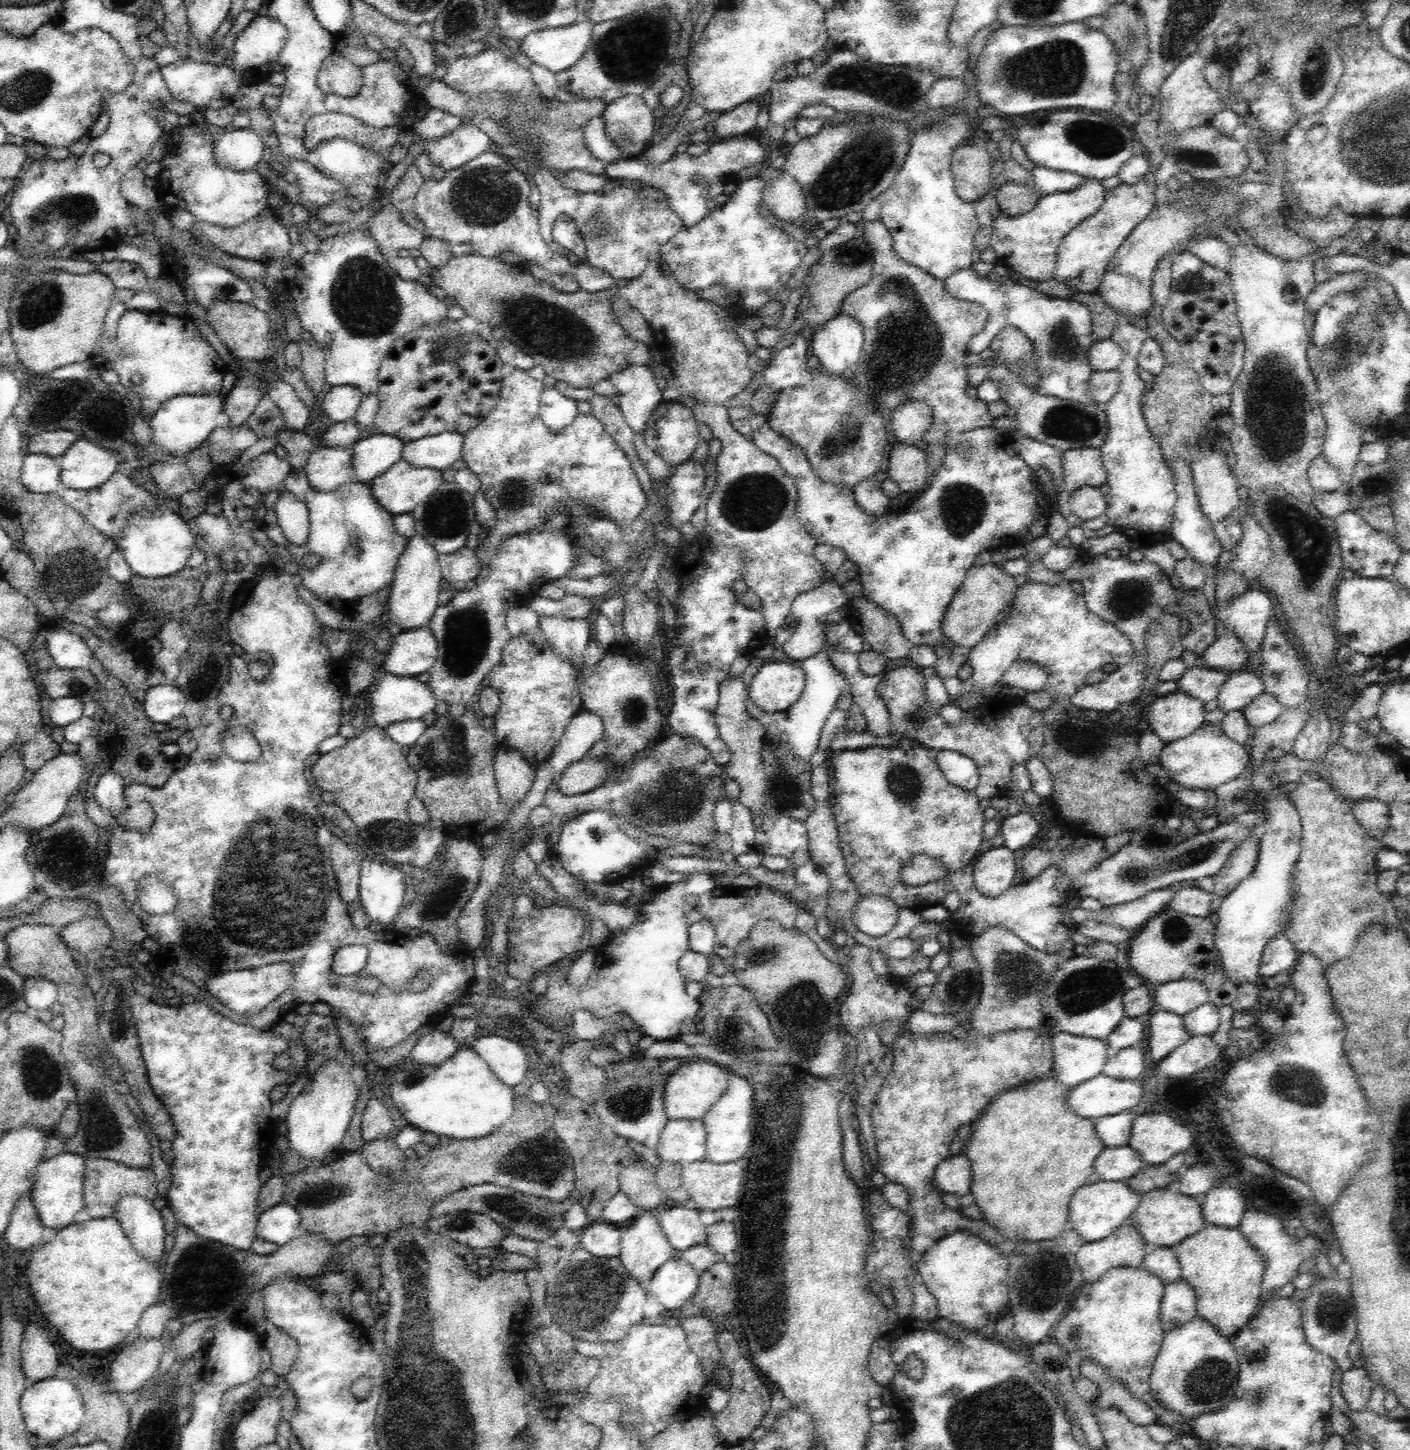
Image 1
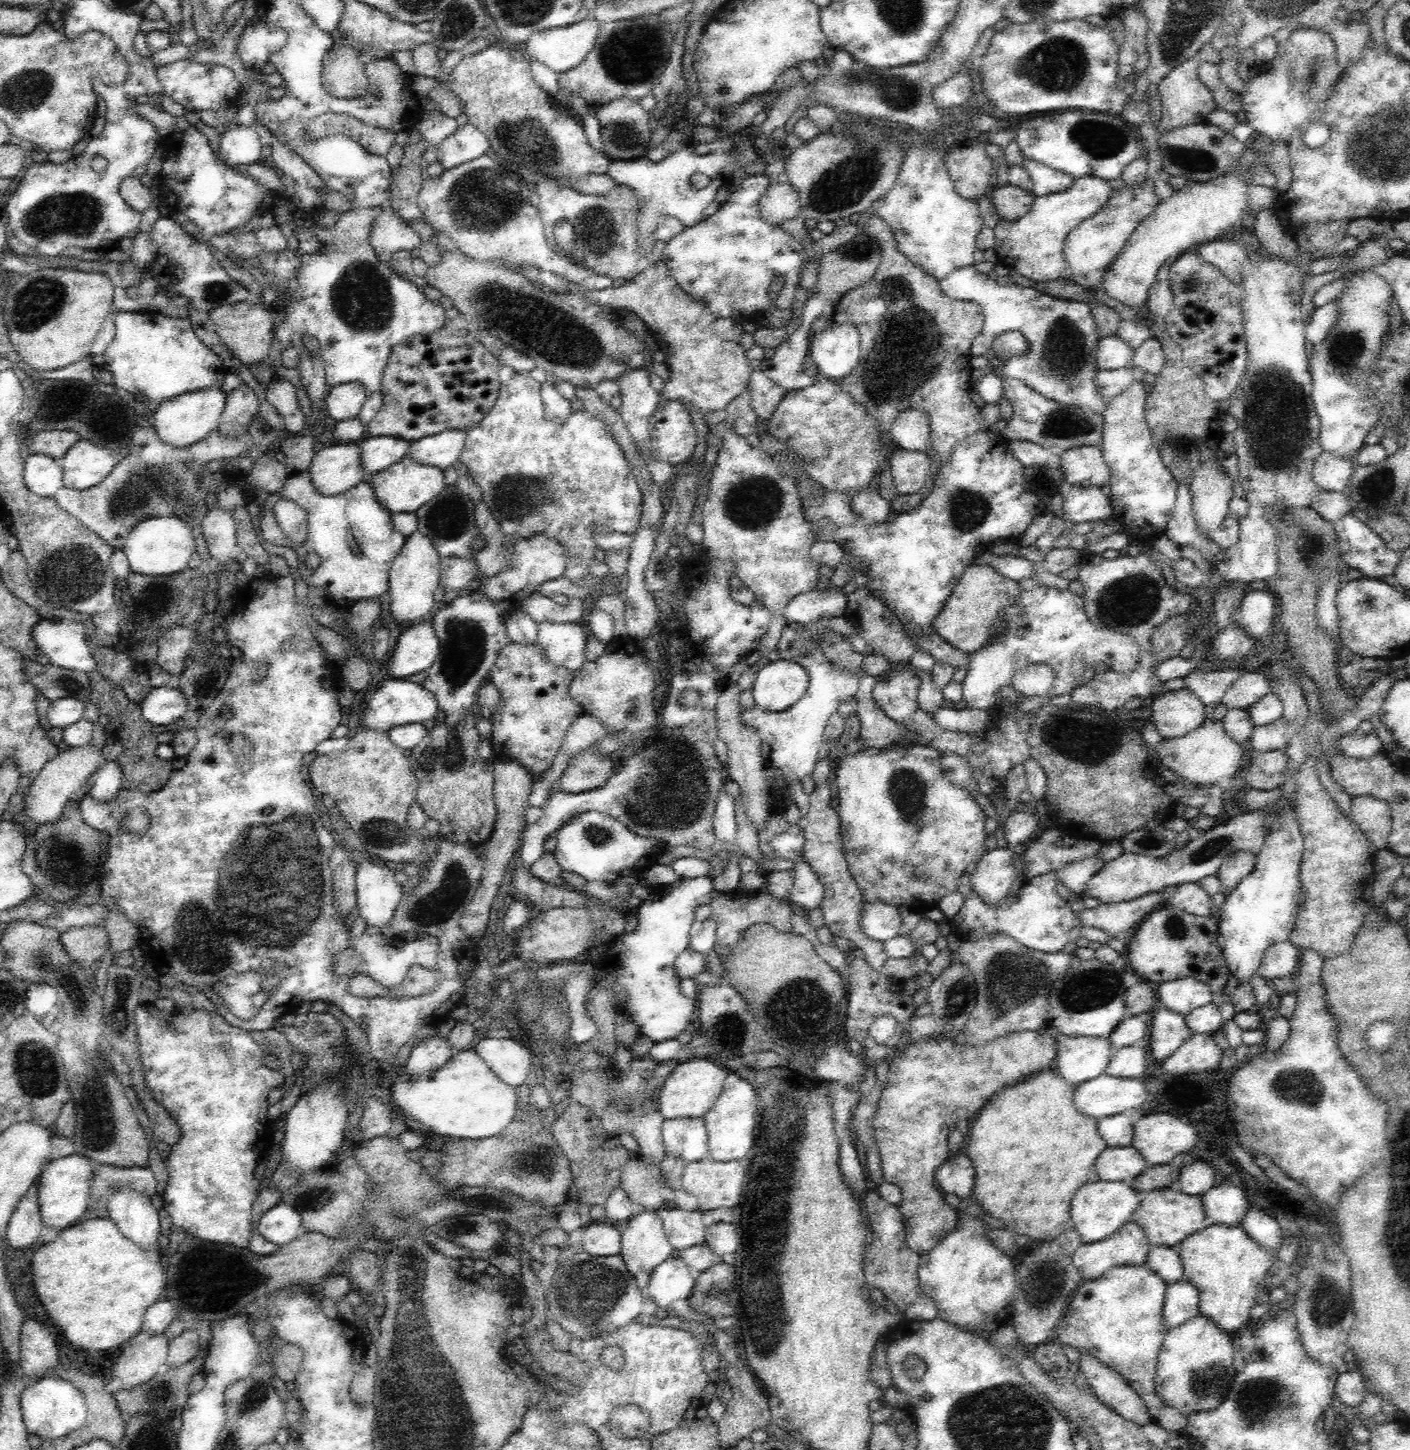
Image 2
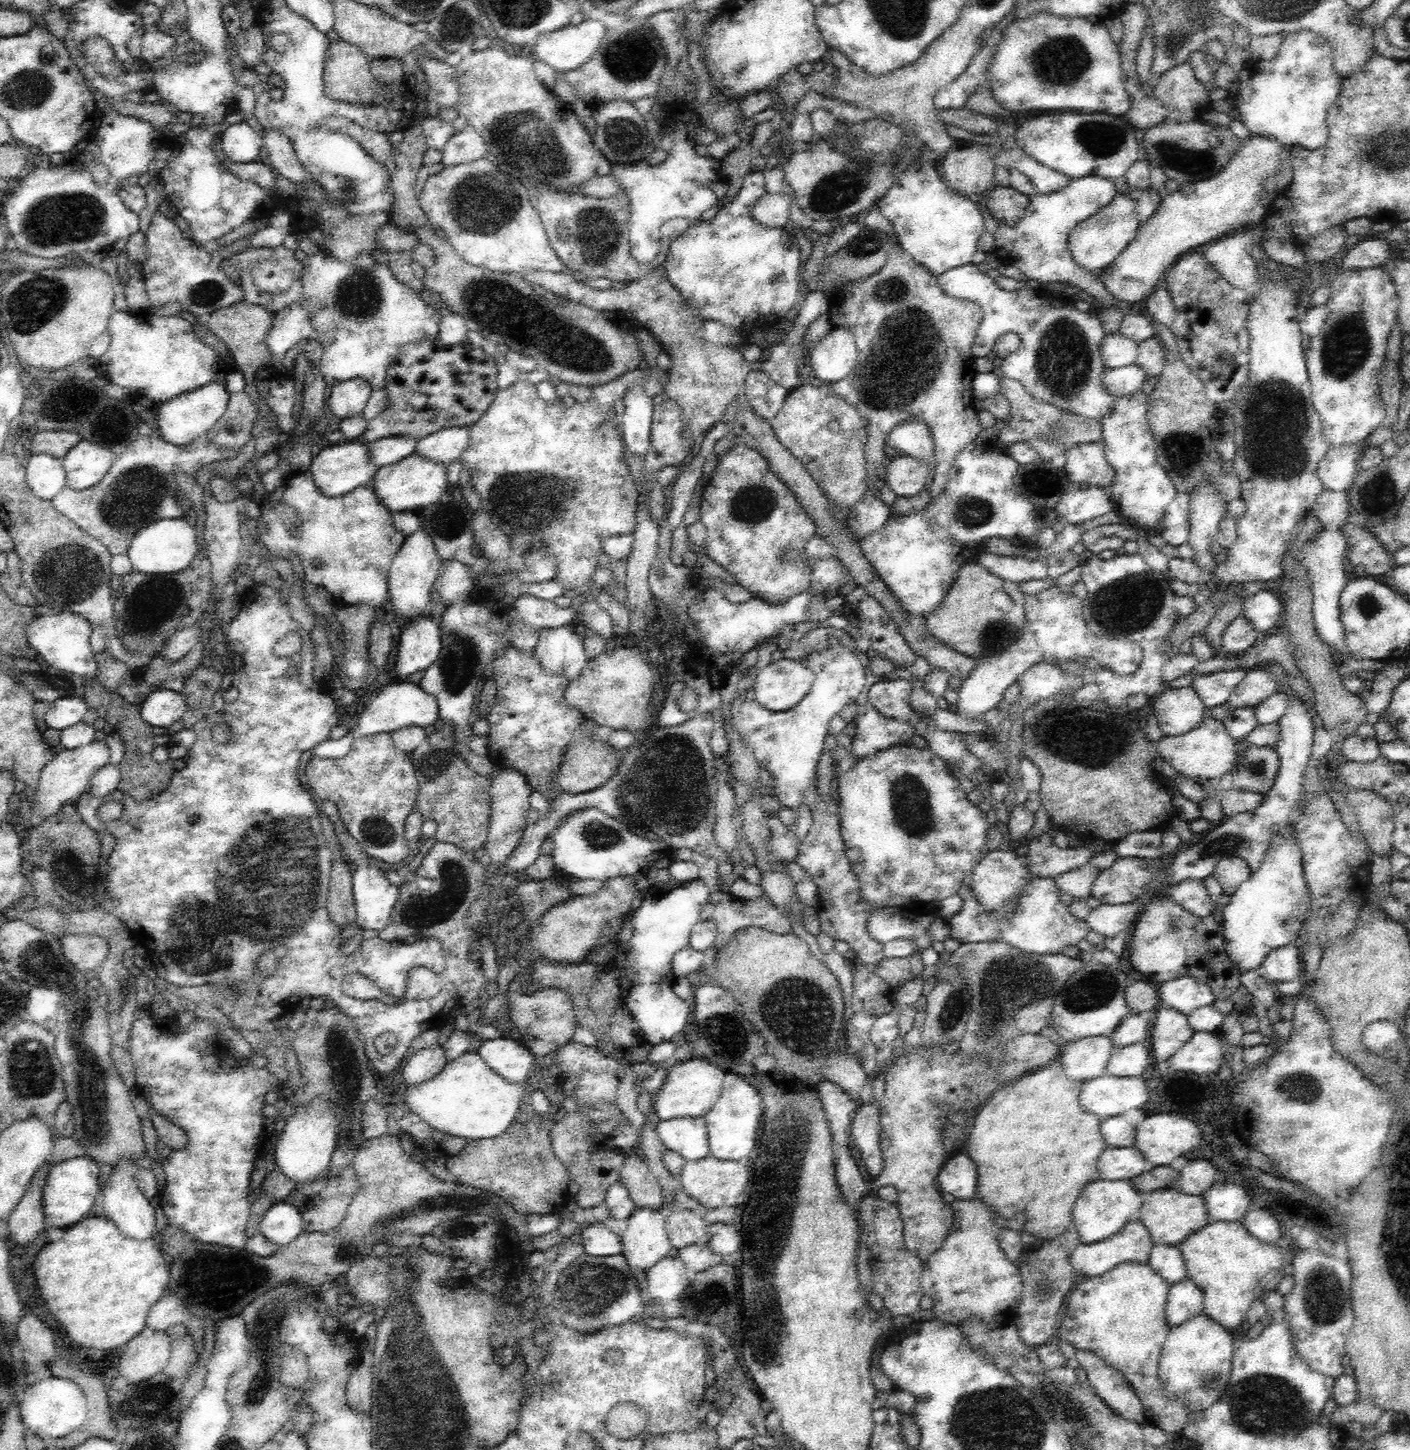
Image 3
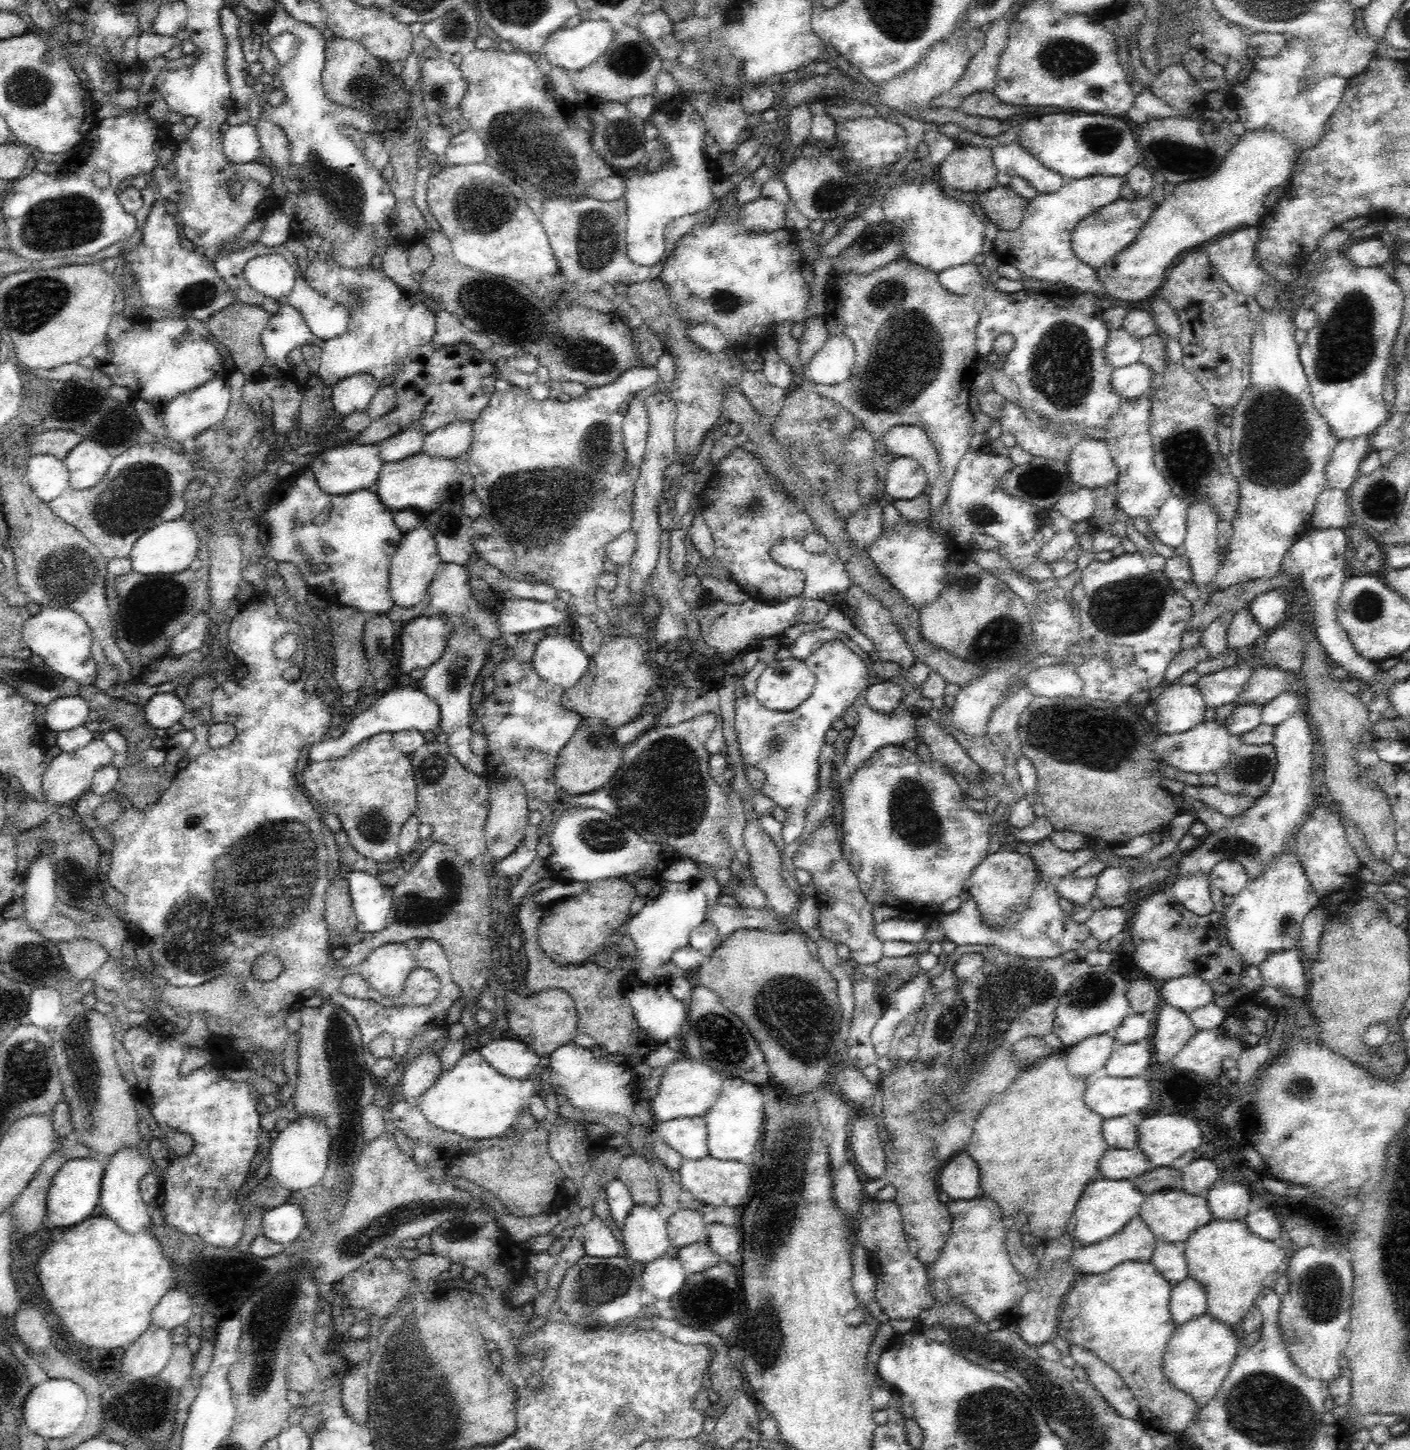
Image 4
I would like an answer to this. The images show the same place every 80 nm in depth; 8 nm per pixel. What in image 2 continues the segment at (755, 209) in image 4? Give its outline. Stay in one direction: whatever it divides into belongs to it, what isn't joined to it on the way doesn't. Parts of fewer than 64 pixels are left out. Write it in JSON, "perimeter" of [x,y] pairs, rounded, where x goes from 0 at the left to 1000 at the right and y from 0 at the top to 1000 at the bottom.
{"perimeter":[[[548,125],[538,138],[538,148],[548,155],[553,155],[556,152],[565,150],[567,143],[566,132],[560,126]]]}

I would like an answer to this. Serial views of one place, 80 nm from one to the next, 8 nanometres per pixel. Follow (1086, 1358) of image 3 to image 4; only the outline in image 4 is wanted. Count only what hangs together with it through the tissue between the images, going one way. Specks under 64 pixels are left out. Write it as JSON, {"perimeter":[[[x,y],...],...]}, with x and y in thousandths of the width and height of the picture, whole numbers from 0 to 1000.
{"perimeter":[[[759,928],[759,934],[763,941],[770,946],[771,953],[786,966],[786,968],[794,977],[808,979],[809,969],[803,959],[796,952],[796,949],[789,942],[766,928]]]}

